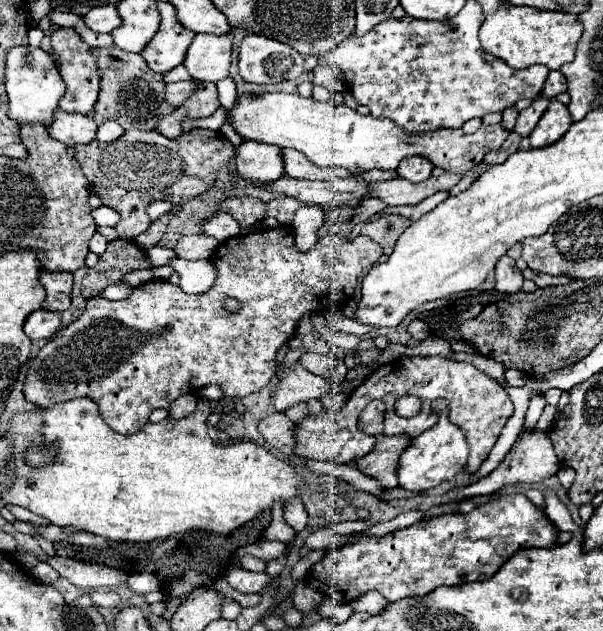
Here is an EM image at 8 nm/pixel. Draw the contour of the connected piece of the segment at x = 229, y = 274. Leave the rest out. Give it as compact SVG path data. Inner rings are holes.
M276 226L276 228L262 228L262 230L256 230L256 232L248 232L248 234L240 234L240 236L234 236L230 240L226 240L224 244L218 246L218 250L214 252L214 256L210 258L210 262L214 264L216 268L216 282L214 286L204 292L204 294L186 294L180 286L176 284L170 284L168 280L150 280L146 284L140 284L138 288L134 288L134 292L130 294L130 298L126 300L120 300L120 302L112 302L108 298L90 298L88 304L86 304L86 310L82 312L82 316L72 322L68 328L60 330L58 334L54 334L48 344L38 352L38 356L34 358L30 370L28 370L28 376L26 376L26 382L24 382L24 396L28 402L36 404L38 408L50 408L52 404L60 404L60 402L68 402L72 398L80 398L80 396L88 396L92 398L96 404L98 404L98 410L100 410L100 416L104 418L104 422L120 432L120 434L136 434L142 426L148 424L148 416L152 410L156 408L170 408L170 404L184 396L184 394L192 394L192 392L198 392L200 388L208 386L208 384L218 384L224 392L224 396L230 396L230 398L240 398L240 396L248 396L252 392L258 392L262 390L270 380L272 376L276 374L276 354L278 350L290 342L290 338L294 336L296 332L296 326L298 326L298 320L302 316L310 316L315 312L322 312L325 309L330 308L330 300L332 294L338 294L342 296L341 300L337 303L331 301L331 305L342 305L345 301L351 298L354 288L356 288L356 282L360 278L362 272L366 272L368 268L372 268L378 258L382 256L382 246L374 240L370 240L368 236L356 236L354 240L344 240L344 238L338 238L338 236L326 236L326 238L320 238L318 244L308 250L308 252L298 252L294 248L294 232L290 226ZM228 298L236 298L240 302L240 310L238 312L230 312L224 308L224 302Z

